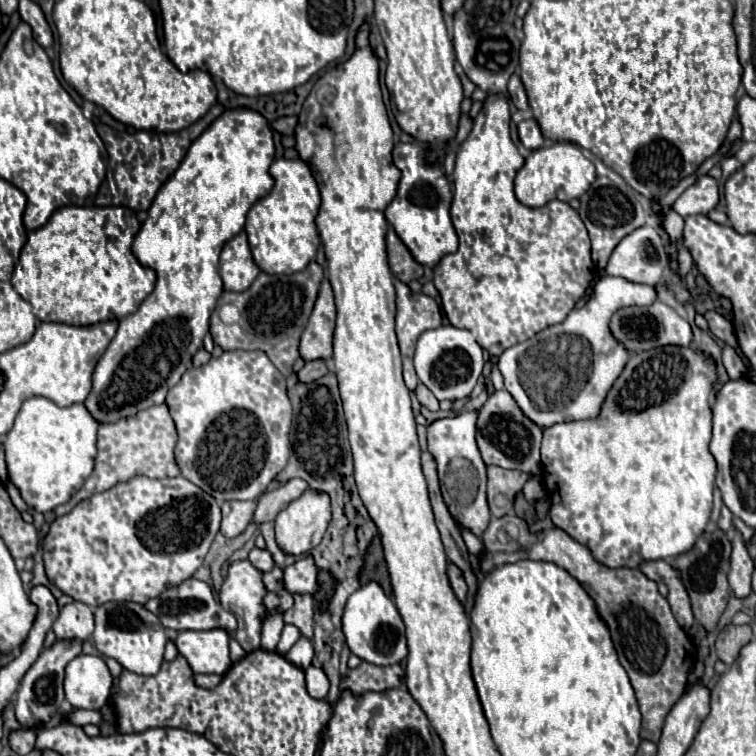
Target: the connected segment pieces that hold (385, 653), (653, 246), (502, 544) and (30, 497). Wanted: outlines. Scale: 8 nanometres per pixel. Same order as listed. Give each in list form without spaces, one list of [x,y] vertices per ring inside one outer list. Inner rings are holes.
[[[369,582],[349,596],[343,614],[343,634],[351,654],[359,656],[363,662],[375,666],[393,666],[393,664],[403,664],[407,660],[409,648],[407,648],[403,620],[393,600],[383,592],[383,588],[377,582]]]
[[[641,226],[635,232],[627,234],[613,250],[607,266],[605,266],[605,276],[619,276],[635,284],[647,284],[647,286],[657,286],[663,280],[663,272],[667,268],[667,254],[661,242],[661,236],[653,226]]]
[[[517,516],[493,518],[489,528],[483,532],[483,544],[485,544],[485,556],[481,560],[483,572],[493,570],[495,566],[503,566],[505,562],[513,562],[513,558],[515,560],[531,558],[563,566],[575,580],[579,580],[579,584],[595,600],[601,618],[609,626],[615,650],[619,654],[619,662],[627,670],[629,680],[633,684],[639,710],[643,714],[641,738],[659,742],[665,716],[683,694],[697,652],[693,652],[691,640],[675,622],[667,600],[657,592],[657,584],[645,578],[635,568],[607,568],[591,554],[587,546],[579,544],[559,528],[529,534],[525,520]],[[509,524],[517,528],[515,536],[503,534]]]
[[[41,396],[23,402],[3,446],[9,480],[19,488],[23,500],[31,508],[37,512],[53,510],[55,506],[65,504],[83,486],[95,464],[97,428],[99,422],[85,404],[61,408],[53,400]]]

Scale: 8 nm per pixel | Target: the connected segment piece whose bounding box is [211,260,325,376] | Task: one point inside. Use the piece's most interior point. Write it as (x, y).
(274, 311)

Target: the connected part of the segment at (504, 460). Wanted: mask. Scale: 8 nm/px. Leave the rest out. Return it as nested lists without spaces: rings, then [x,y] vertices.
[[[507,390],[493,392],[477,416],[477,446],[485,464],[515,468],[521,472],[529,472],[531,476],[541,476],[541,428],[531,422],[515,404]]]

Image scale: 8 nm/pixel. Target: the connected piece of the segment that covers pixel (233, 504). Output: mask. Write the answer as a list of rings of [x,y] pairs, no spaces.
[[[231,500],[231,502],[223,502],[221,504],[221,512],[223,512],[223,520],[221,520],[221,534],[227,538],[233,538],[237,534],[241,534],[253,516],[255,510],[255,502],[247,500]]]

